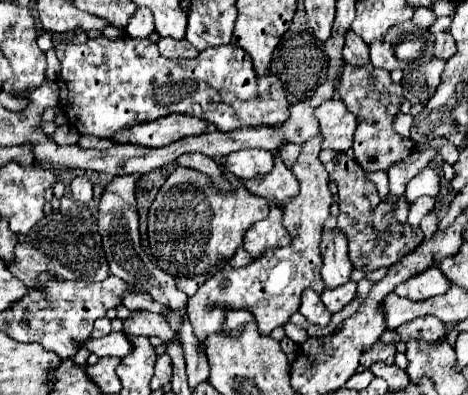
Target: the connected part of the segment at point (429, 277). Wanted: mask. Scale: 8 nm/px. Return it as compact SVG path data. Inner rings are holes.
M434 266L406 282L402 282L394 292L398 296L410 298L410 300L426 300L438 294L444 294L452 284L448 282L448 278Z

